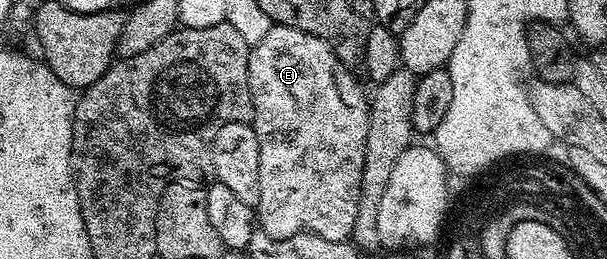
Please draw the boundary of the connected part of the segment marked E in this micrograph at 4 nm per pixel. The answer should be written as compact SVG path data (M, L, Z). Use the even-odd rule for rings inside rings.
M274 26L262 38L262 42L251 45L248 54L248 73L250 74L250 94L254 102L254 118L252 129L258 134L258 202L254 209L258 217L259 231L270 234L274 238L290 238L299 232L313 232L322 238L330 238L330 242L348 240L354 230L354 222L358 215L360 187L362 186L363 158L366 151L366 132L369 111L369 97L362 85L356 81L351 67L341 62L330 50L322 38L297 28Z

